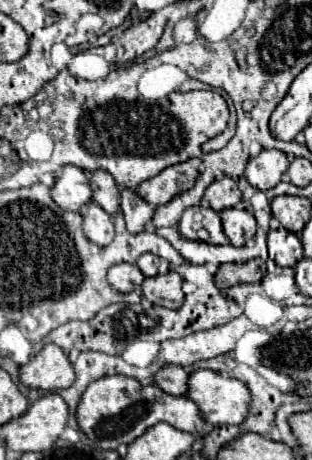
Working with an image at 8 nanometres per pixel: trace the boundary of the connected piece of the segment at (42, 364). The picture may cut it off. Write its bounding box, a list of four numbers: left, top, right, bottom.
[20,345,74,391]

